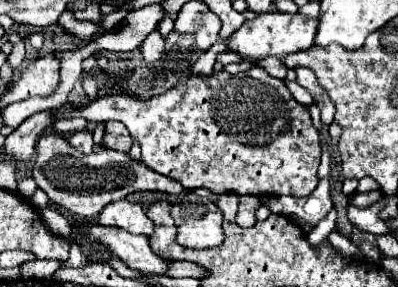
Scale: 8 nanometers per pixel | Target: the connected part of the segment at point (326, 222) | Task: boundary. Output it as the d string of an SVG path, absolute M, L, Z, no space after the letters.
M335 209L317 225L317 227L313 227L311 229L311 233L307 235L307 239L309 239L309 243L311 245L321 245L323 241L327 241L327 237L329 237L329 233L335 229Z

